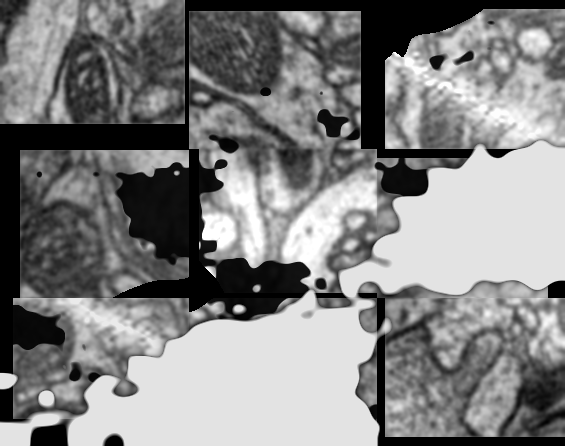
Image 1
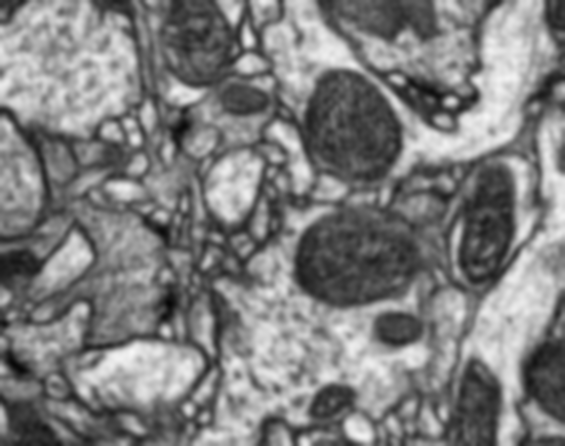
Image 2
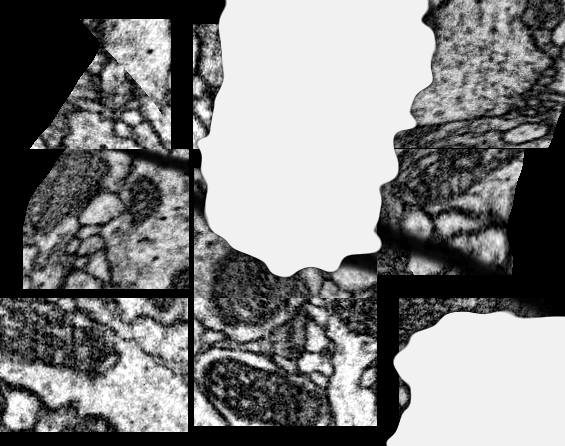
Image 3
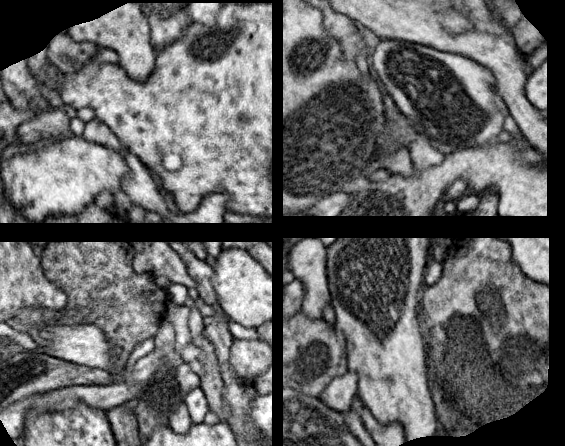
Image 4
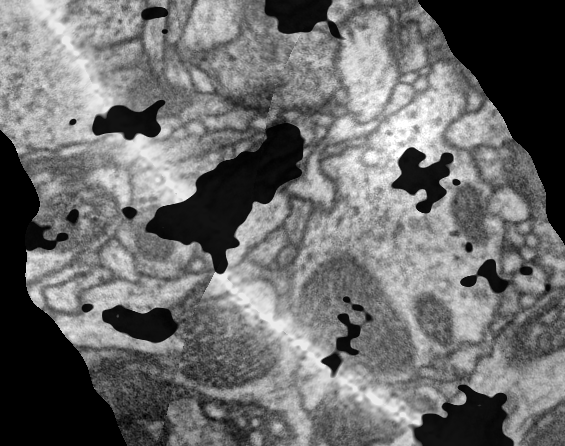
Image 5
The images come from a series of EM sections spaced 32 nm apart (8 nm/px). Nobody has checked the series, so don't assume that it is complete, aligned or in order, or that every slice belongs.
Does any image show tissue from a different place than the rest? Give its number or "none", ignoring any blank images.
none

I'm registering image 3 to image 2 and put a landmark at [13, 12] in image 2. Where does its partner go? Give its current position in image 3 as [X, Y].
[525, 28]

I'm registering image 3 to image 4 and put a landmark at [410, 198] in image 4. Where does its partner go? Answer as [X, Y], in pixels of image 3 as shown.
[360, 340]

